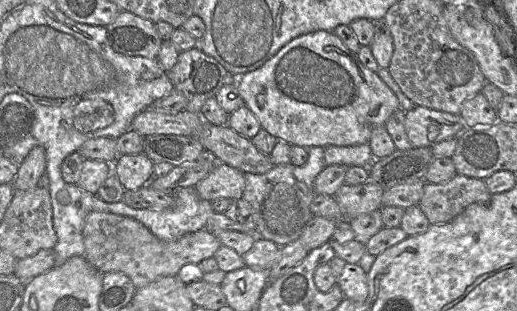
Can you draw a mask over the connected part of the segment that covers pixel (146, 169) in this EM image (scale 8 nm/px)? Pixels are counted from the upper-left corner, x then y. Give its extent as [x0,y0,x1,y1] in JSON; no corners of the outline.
[113,153,154,191]

